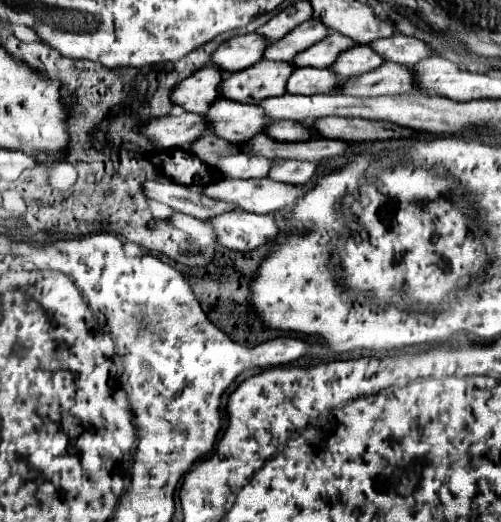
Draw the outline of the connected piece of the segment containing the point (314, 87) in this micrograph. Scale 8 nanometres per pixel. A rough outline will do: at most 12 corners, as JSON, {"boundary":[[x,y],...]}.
{"boundary":[[296,69],[288,93],[336,93],[344,79],[330,69]]}

